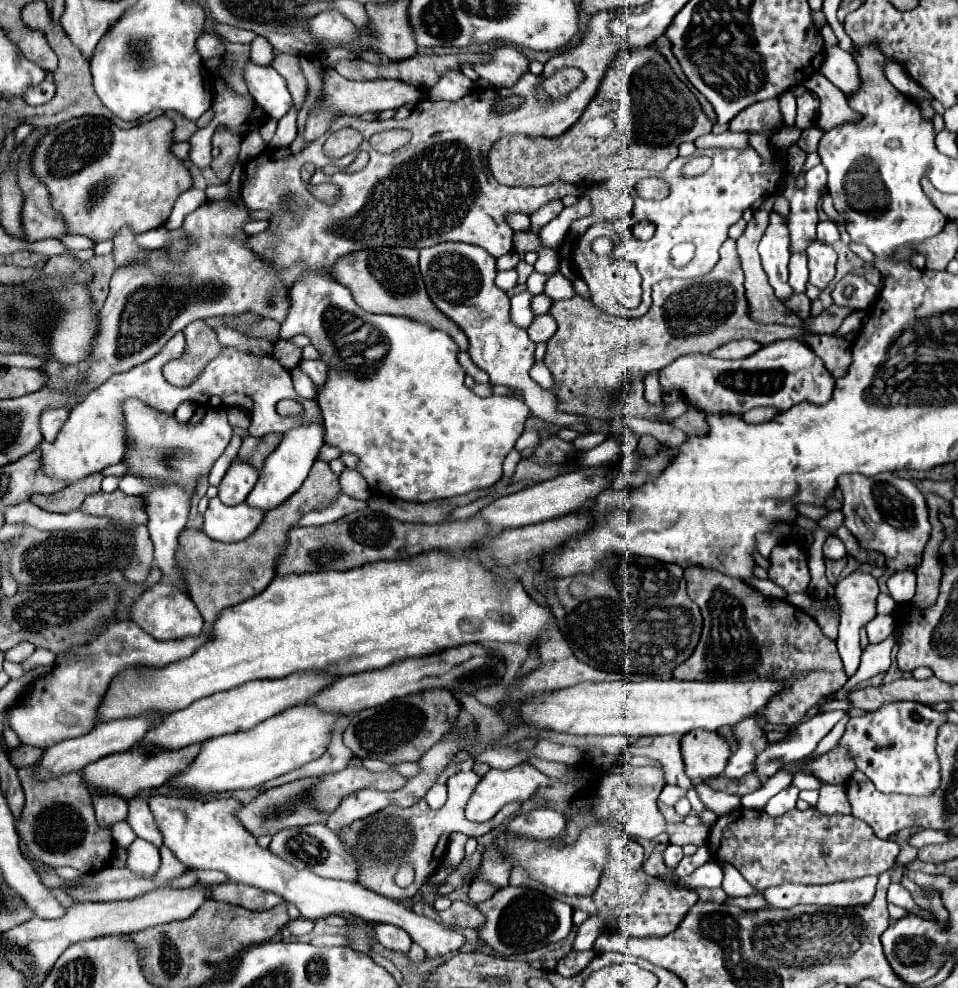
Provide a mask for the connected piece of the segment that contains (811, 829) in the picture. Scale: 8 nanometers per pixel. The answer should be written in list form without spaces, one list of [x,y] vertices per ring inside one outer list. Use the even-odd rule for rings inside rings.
[[[740,807],[718,817],[710,829],[708,843],[712,853],[732,853],[734,861],[730,863],[756,891],[782,883],[822,885],[864,875],[880,875],[894,865],[900,851],[896,843],[878,839],[872,827],[854,815],[826,815],[816,807],[806,811],[792,809],[782,817],[770,817],[764,811]]]

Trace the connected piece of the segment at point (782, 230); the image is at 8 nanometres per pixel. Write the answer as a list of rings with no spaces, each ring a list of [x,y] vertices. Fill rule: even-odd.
[[[772,211],[766,235],[760,241],[758,251],[762,257],[762,267],[774,289],[774,295],[780,301],[790,299],[790,295],[794,293],[788,283],[788,259],[790,259],[788,247],[790,247],[790,241],[788,241],[786,221]]]

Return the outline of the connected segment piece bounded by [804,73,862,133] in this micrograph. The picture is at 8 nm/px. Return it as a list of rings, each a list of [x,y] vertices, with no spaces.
[[[814,73],[808,81],[804,81],[804,87],[810,93],[816,93],[820,99],[820,109],[818,109],[818,117],[816,117],[816,127],[820,131],[826,133],[842,123],[862,119],[862,115],[858,111],[848,107],[846,95],[834,83],[830,83],[822,73]]]

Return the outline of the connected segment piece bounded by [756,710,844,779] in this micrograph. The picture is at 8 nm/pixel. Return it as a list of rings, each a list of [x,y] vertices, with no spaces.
[[[842,710],[826,711],[814,715],[808,721],[802,721],[800,725],[794,725],[780,743],[768,745],[768,749],[760,753],[756,759],[758,775],[762,779],[768,779],[786,763],[808,757],[818,747],[822,737],[826,737],[830,729],[842,719],[842,715]]]

